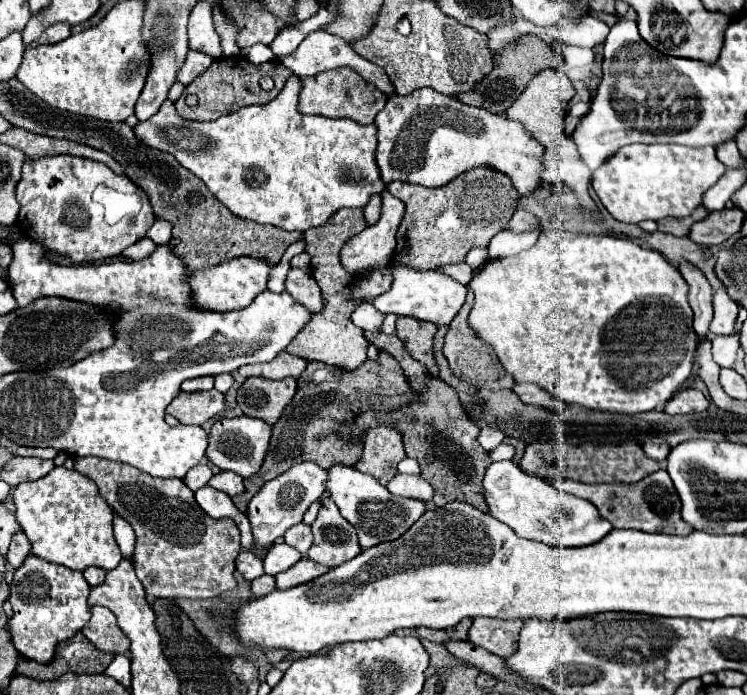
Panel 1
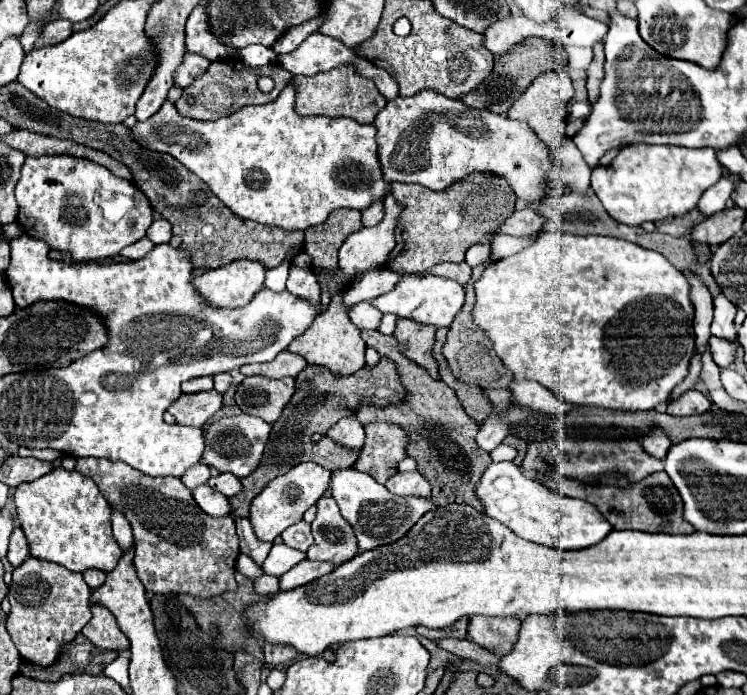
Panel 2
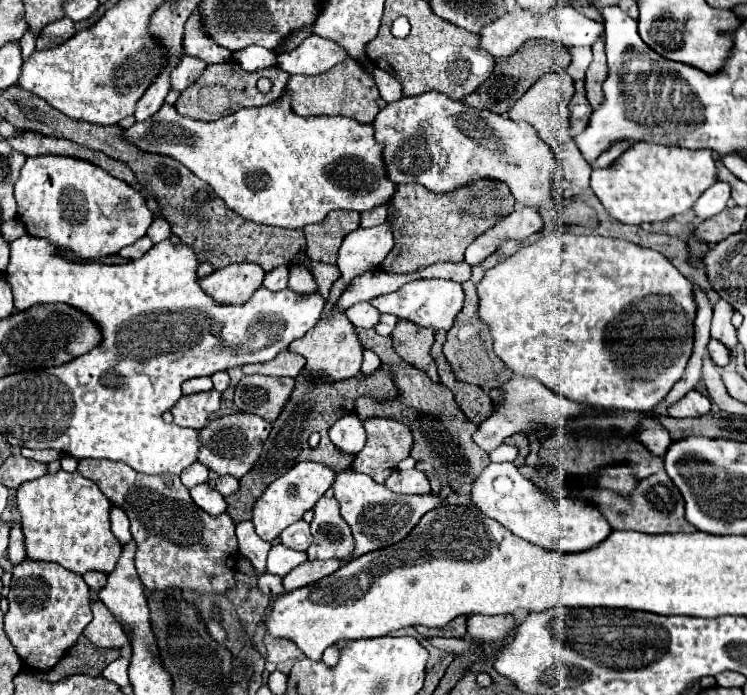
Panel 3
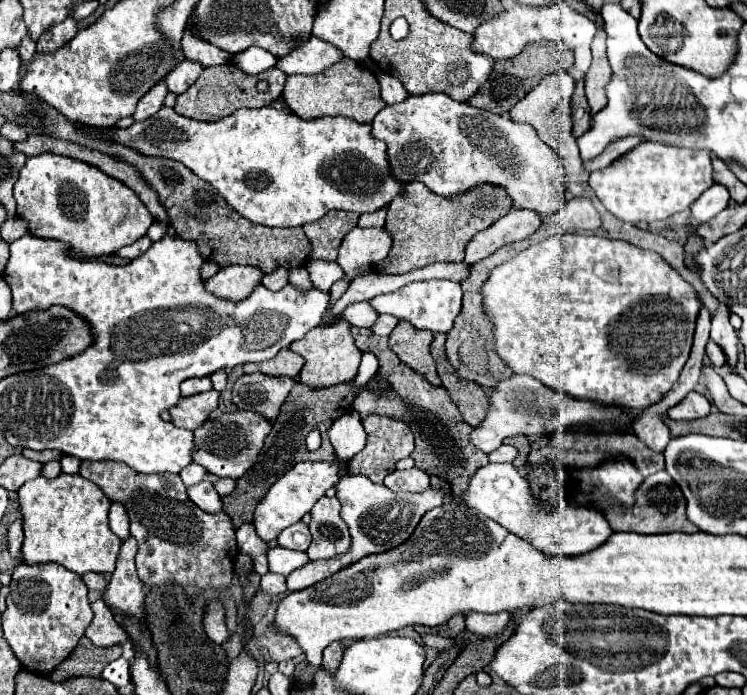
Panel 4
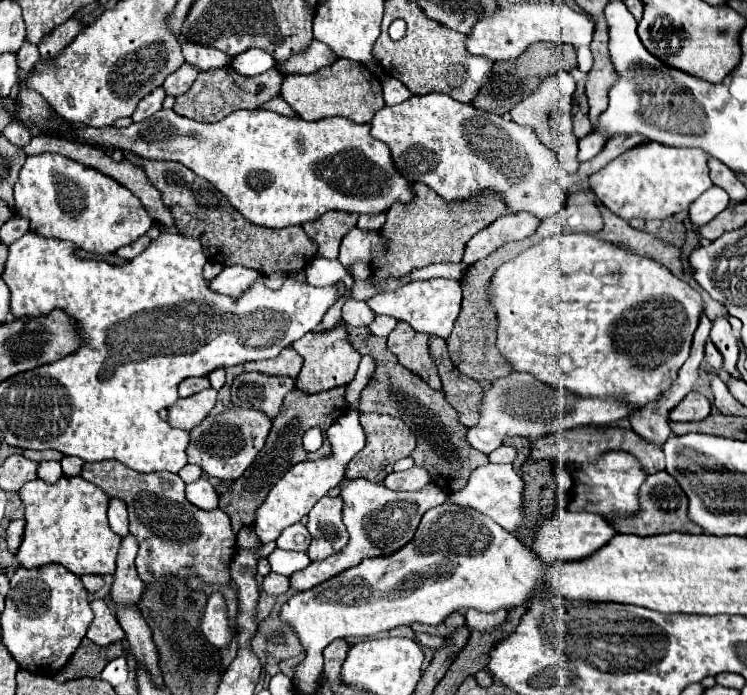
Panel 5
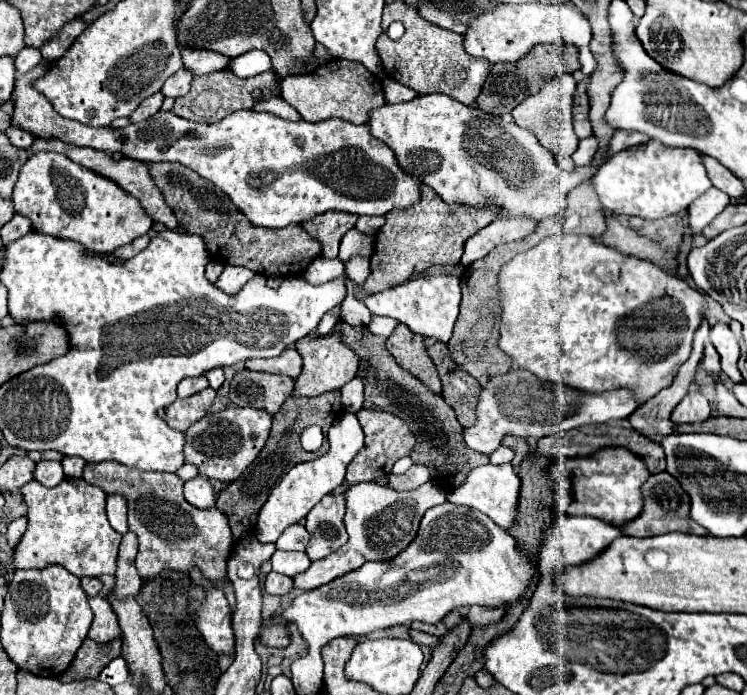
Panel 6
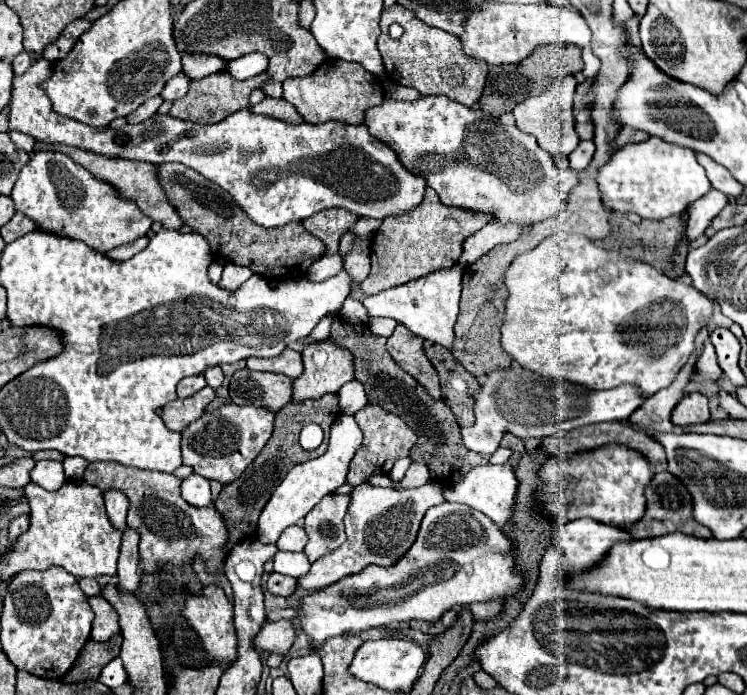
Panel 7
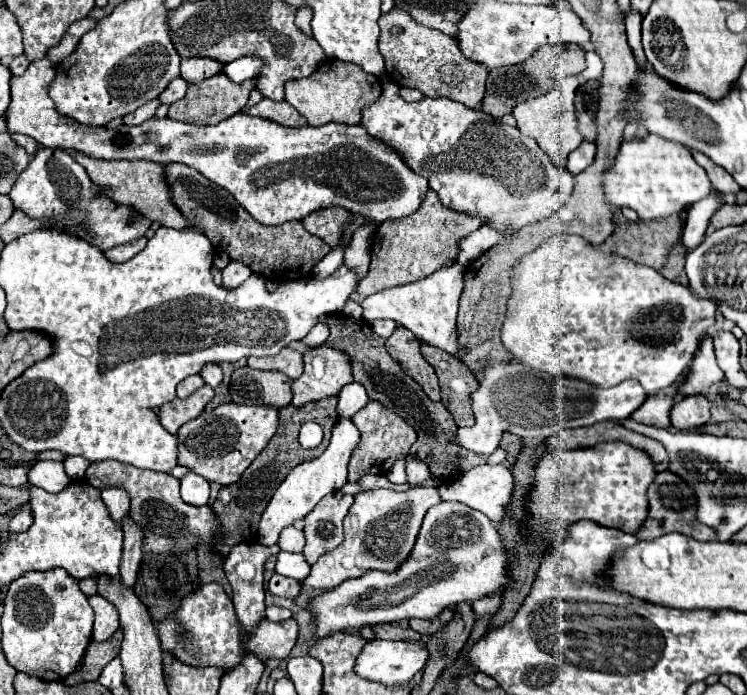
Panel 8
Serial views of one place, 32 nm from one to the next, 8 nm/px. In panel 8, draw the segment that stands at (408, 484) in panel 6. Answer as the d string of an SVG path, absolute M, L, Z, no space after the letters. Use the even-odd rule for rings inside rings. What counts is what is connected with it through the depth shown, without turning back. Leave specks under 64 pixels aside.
M406 458L406 472L408 472L408 484L410 486L418 486L422 480L426 480L430 476L428 464L420 462L416 458Z

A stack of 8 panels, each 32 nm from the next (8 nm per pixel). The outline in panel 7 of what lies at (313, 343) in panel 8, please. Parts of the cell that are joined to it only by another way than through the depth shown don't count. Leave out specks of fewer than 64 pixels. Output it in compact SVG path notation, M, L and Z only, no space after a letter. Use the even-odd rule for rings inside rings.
M332 314L324 316L324 318L318 322L318 326L306 336L306 342L308 342L308 344L314 344L314 342L326 340L326 338L330 336L330 324L332 324Z

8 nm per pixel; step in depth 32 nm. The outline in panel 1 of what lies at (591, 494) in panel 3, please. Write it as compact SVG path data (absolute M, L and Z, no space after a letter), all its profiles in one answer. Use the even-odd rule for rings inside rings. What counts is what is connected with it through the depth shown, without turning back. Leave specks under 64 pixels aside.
M658 470L636 484L582 484L582 482L558 482L558 490L584 498L592 502L600 514L614 528L632 528L642 532L662 532L662 534L690 534L694 528L684 524L680 516L680 498L666 470Z

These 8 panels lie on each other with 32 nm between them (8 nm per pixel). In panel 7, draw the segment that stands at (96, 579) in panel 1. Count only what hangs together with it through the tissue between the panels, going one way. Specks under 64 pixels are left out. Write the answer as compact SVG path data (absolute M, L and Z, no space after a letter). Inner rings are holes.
M80 578L78 584L80 584L80 588L82 588L82 592L84 592L86 596L96 596L96 594L100 594L100 584L98 584L96 578Z

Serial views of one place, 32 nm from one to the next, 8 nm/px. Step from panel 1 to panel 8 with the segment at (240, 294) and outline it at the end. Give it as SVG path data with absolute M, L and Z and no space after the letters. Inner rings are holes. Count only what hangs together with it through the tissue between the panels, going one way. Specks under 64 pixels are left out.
M232 260L222 270L222 286L224 288L238 288L250 274L252 274L252 270L246 264L240 264L238 260Z

